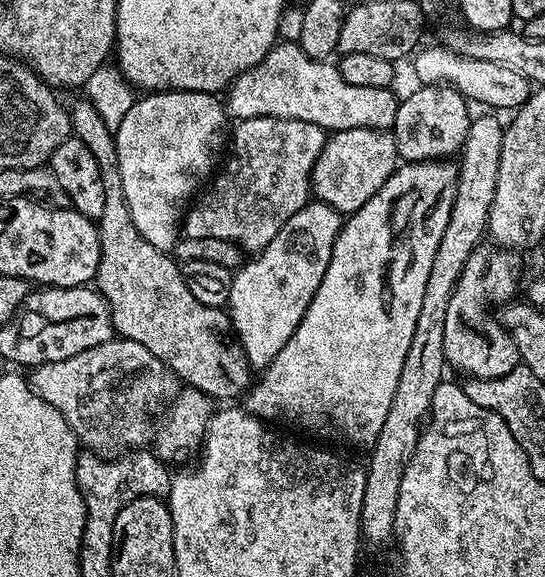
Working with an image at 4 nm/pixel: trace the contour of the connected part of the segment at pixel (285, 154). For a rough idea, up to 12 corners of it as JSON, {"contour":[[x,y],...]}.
{"contour":[[242,120],[183,232],[256,254],[310,203],[327,132]]}

